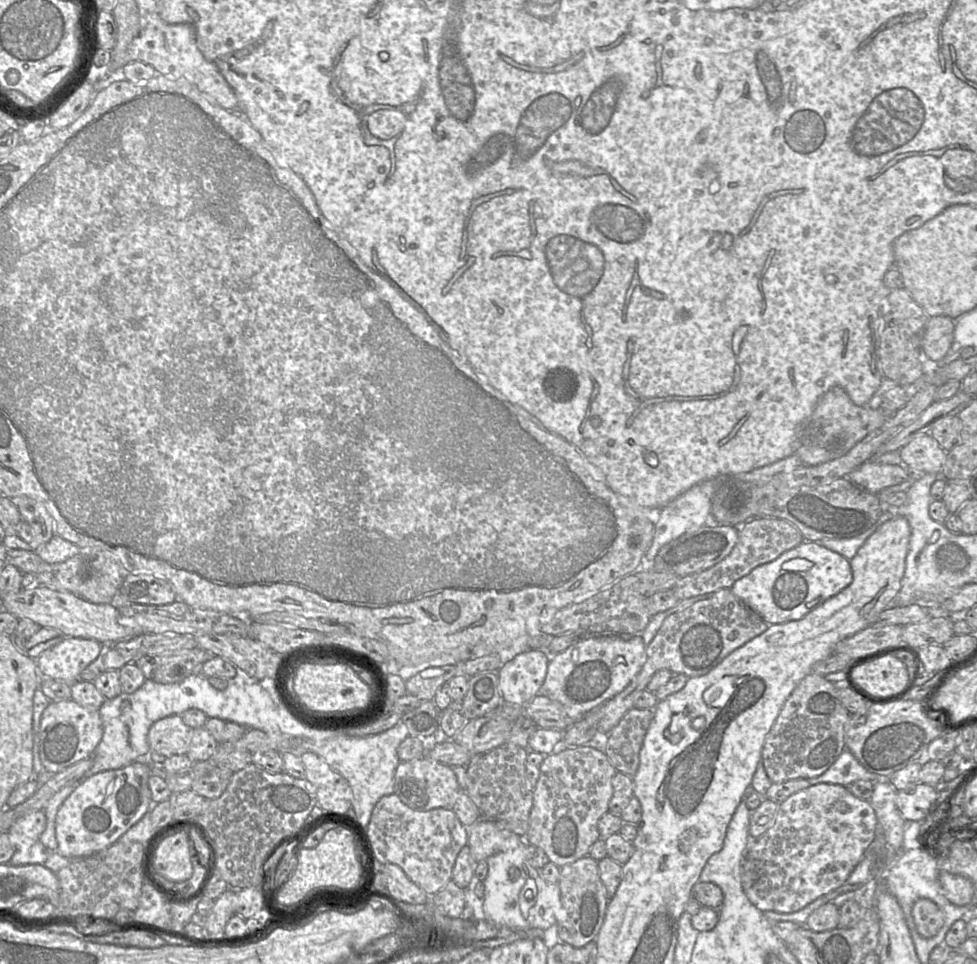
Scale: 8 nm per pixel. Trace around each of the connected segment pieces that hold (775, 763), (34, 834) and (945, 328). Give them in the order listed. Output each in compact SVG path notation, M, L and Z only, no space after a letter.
M810 673L785 701L763 744L761 762L772 783L810 779L823 774L846 748L845 732L850 714L837 698L837 685L824 676Z
M37 810L19 817L7 831L15 851L27 850L45 830L47 818L44 810Z
M948 316L930 317L922 338L923 355L930 361L943 359L954 340L955 320Z

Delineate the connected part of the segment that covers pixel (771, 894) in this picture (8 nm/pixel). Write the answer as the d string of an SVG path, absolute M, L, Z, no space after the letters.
M831 783L810 785L785 799L778 806L773 825L758 839L752 840L745 853L741 867L741 880L744 892L750 902L760 911L775 911L778 913L794 913L816 900L822 895L844 885L851 872L861 861L865 853L871 848L876 837L877 817L870 801L862 800L854 796L846 786Z

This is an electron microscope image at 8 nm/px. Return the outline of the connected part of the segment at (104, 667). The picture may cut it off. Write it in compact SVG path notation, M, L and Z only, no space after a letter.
M140 634L118 641L101 643L99 656L80 674L80 680L93 682L110 670L120 670L128 663L148 655L162 655L197 647L193 635Z

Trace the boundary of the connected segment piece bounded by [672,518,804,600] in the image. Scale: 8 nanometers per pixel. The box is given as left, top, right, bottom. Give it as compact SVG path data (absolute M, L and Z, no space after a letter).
M750 519L739 527L739 539L727 557L711 568L681 577L672 590L682 600L702 594L713 594L724 588L731 589L738 579L748 575L756 567L774 561L781 554L795 548L803 541L801 532L786 520Z

